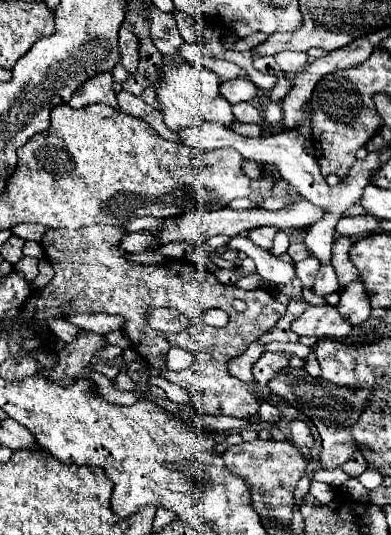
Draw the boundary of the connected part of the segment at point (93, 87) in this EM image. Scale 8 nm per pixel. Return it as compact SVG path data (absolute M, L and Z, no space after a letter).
M109 72L97 74L95 78L89 78L79 90L75 90L75 94L69 98L67 104L71 108L83 108L83 106L97 104L97 102L119 110L117 96L113 92L113 76Z

